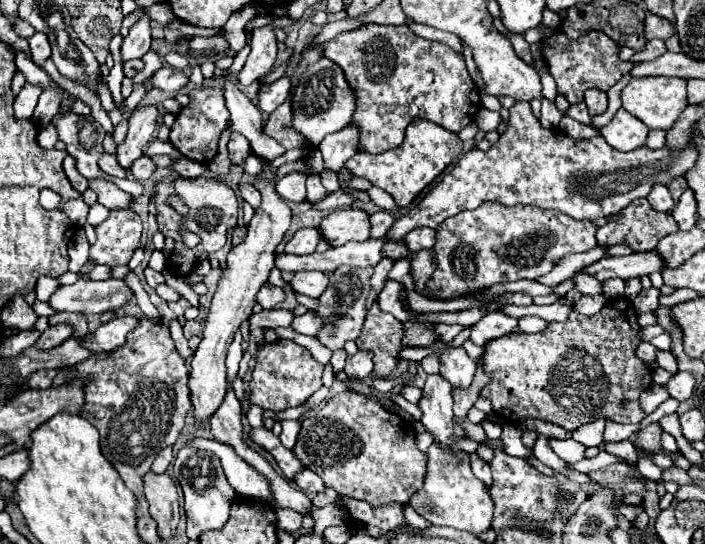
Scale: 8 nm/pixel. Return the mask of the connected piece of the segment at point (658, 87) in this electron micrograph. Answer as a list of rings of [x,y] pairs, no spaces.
[[[631,78],[621,90],[621,106],[649,128],[669,130],[687,108],[687,80],[683,78]]]

